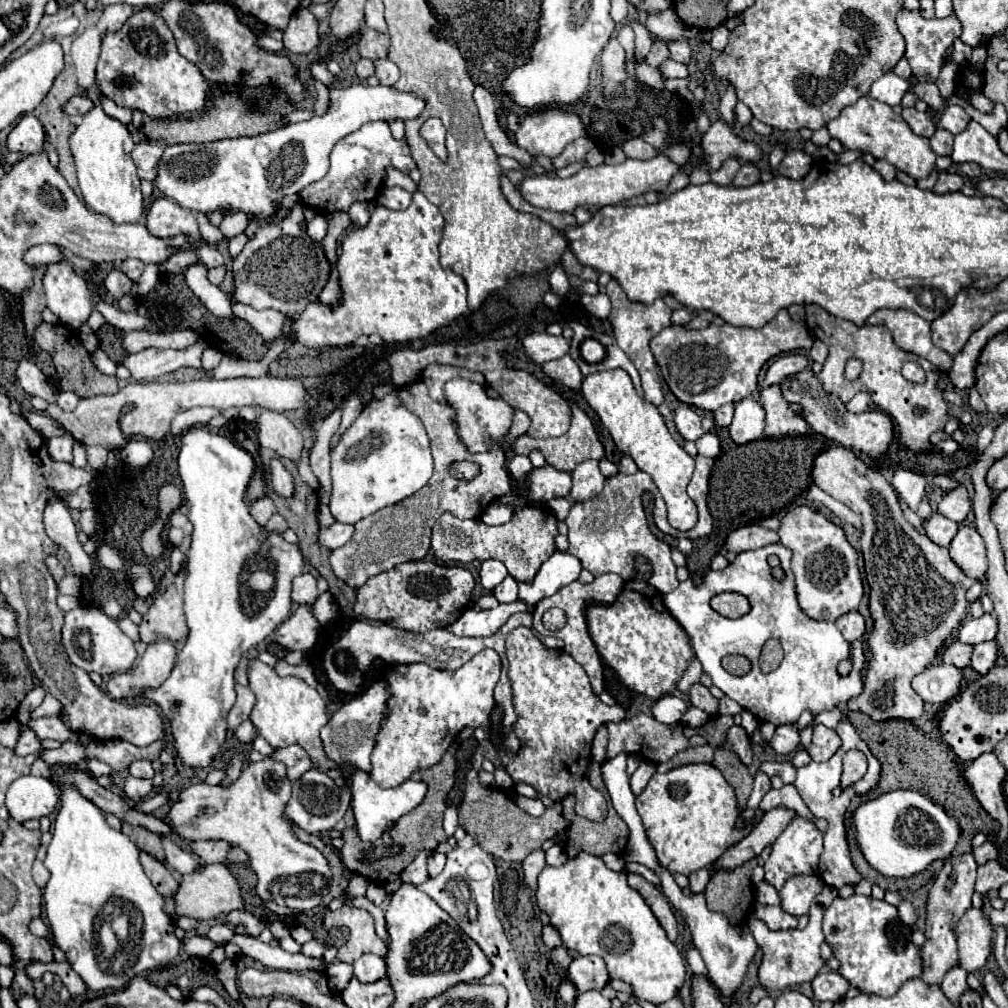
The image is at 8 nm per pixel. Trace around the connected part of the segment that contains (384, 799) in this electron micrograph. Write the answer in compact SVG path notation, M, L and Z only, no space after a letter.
M355 769L353 777L351 777L351 793L353 793L353 813L355 813L355 823L357 823L359 837L365 843L371 843L371 841L379 839L393 825L393 821L397 821L401 815L409 813L411 809L415 809L423 801L425 793L427 793L427 783L407 779L399 787L383 789L371 779L369 773L365 773L361 769Z

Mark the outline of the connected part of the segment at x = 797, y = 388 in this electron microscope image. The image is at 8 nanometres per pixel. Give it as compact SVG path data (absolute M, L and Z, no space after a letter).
M811 369L785 379L781 383L781 391L789 403L797 403L801 407L801 411L805 413L805 421L815 429L815 433L823 435L825 439L829 437L831 441L835 441L847 449L859 451L877 463L883 461L883 457L893 441L893 435L895 435L893 421L885 411L871 409L867 413L849 413L845 409L845 403L839 399L839 395L827 393Z

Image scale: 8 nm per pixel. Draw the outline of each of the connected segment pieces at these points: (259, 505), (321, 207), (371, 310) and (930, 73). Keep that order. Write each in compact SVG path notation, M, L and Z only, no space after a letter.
M261 497L257 501L253 501L249 507L251 517L259 523L259 525L265 525L269 521L269 517L275 513L275 505L269 497Z
M385 121L365 123L359 131L347 135L333 147L329 173L321 181L305 187L301 191L301 199L303 203L309 203L309 207L313 207L319 215L337 209L347 211L347 207L355 201L373 201L381 191L381 181L387 165L401 169L403 173L413 171L413 157L407 141L395 139Z
M421 191L413 195L413 201L405 211L393 211L375 203L369 223L365 227L353 227L341 239L343 251L337 261L341 299L333 305L309 303L309 307L301 315L295 315L295 341L313 349L343 347L353 345L361 335L377 333L387 343L405 343L411 339L425 337L437 327L447 325L459 315L467 313L469 305L465 279L461 279L461 275L457 275L453 269L441 267L439 263L439 243L443 237L443 227L443 215L433 203L427 201Z
M901 9L897 13L897 27L901 31L901 35L905 37L905 59L911 65L913 75L919 81L935 81L939 71L941 71L941 59L945 55L945 51L951 47L953 39L961 35L961 23L955 15L945 17L945 19L925 19L919 11L909 11L909 9Z

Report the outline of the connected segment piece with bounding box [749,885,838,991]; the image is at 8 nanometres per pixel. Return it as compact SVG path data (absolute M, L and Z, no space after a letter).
M825 885L823 891L813 899L811 909L809 909L809 925L802 930L769 931L765 923L761 923L759 919L749 919L751 933L757 939L757 945L763 949L763 963L759 967L759 979L763 987L773 991L773 989L785 989L789 985L799 985L799 983L815 979L815 975L823 967L821 955L819 955L819 947L825 941L822 930L823 912L837 896L837 889Z

